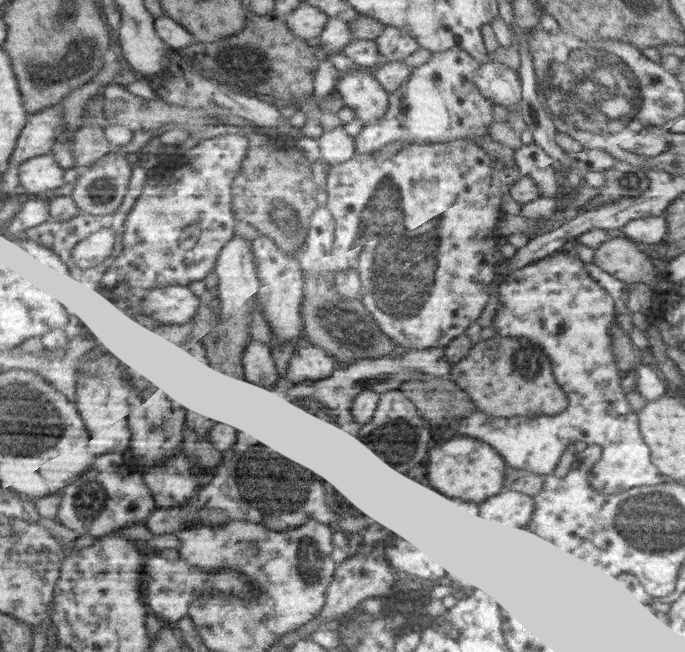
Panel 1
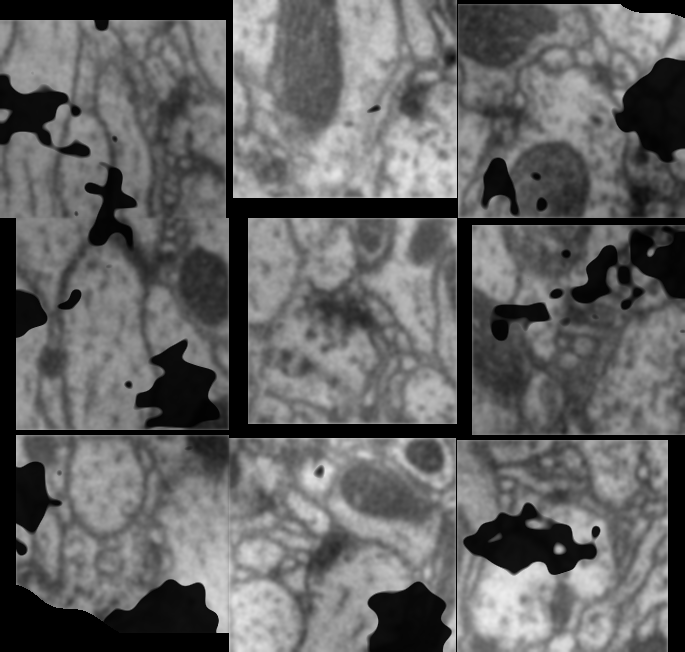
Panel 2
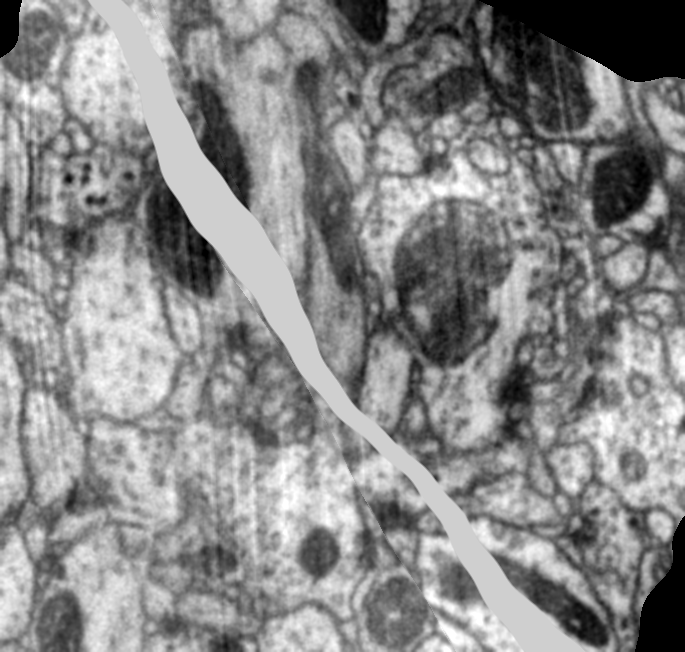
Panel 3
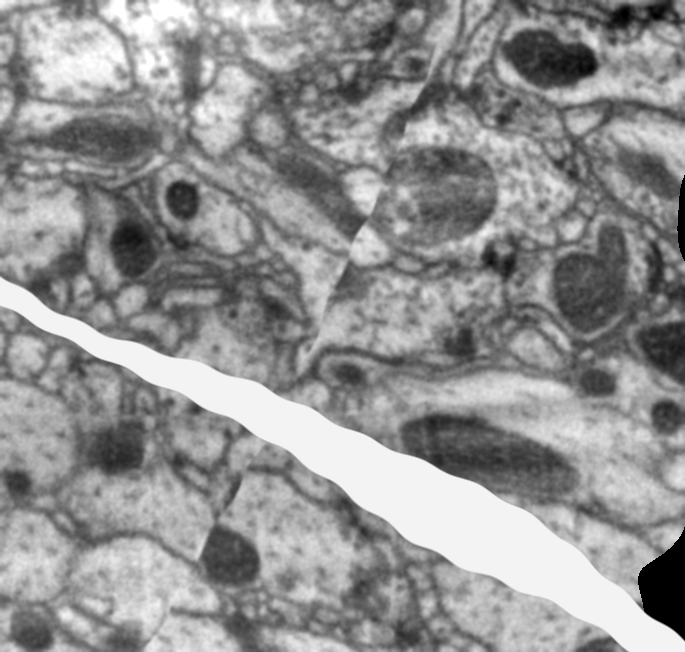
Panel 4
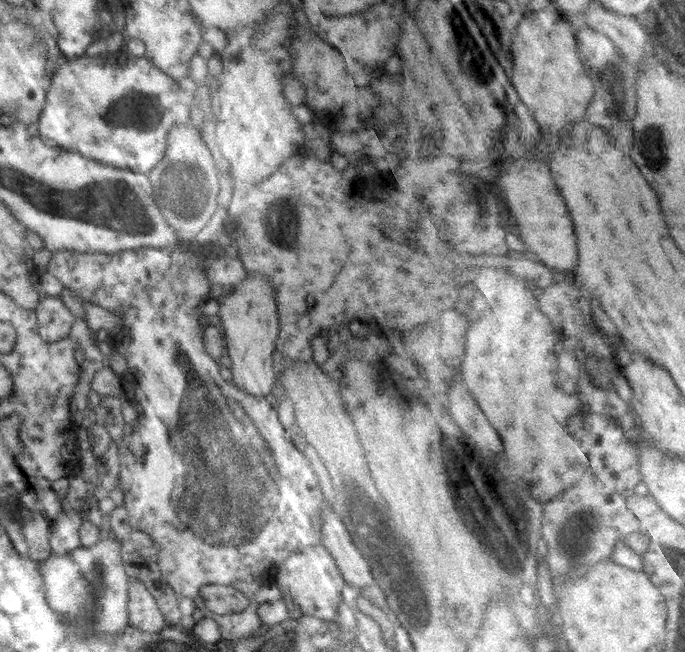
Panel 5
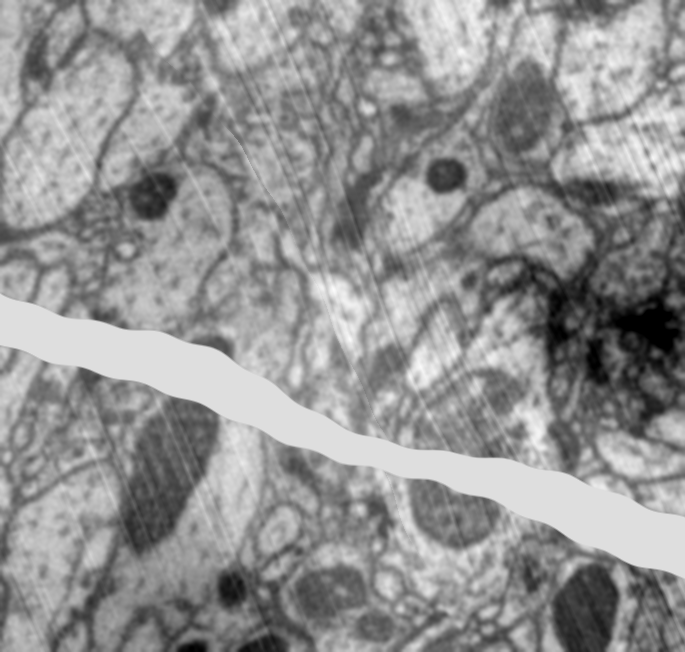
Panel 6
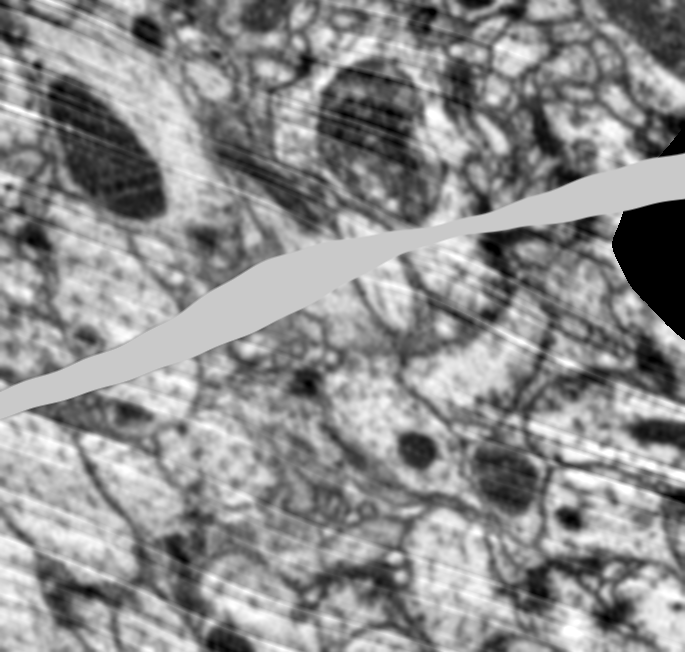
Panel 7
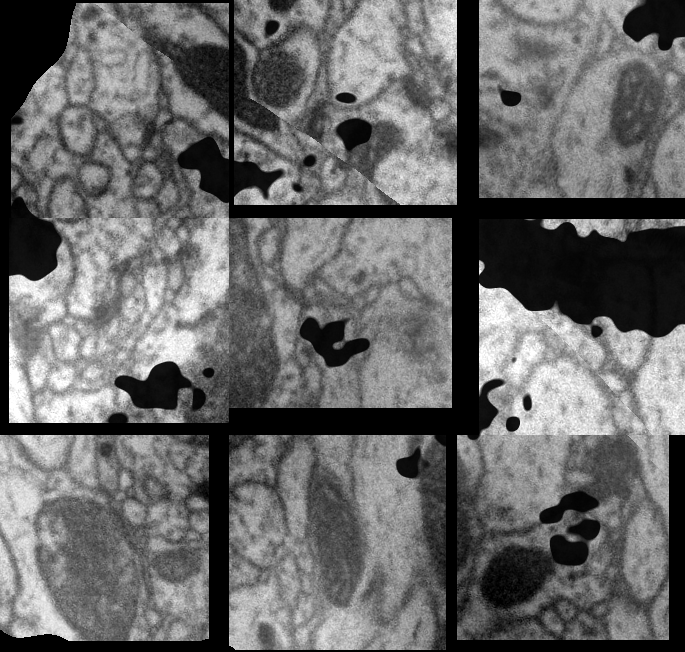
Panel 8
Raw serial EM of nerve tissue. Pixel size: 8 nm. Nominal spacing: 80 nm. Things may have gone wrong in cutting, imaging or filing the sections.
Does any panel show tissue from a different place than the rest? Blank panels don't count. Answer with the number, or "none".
1

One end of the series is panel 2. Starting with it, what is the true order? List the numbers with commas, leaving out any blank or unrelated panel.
2, 4, 6, 7, 3, 5, 8

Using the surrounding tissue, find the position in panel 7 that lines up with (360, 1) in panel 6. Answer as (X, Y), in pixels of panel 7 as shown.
(368, 619)

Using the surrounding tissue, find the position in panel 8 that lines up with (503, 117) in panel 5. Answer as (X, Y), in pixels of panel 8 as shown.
(626, 176)

